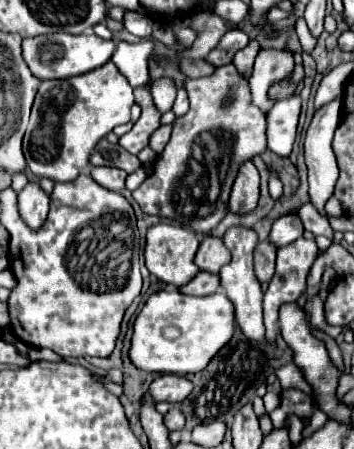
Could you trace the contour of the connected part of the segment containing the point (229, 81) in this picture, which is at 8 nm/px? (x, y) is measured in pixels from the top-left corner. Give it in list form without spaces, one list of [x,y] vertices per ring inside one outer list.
[[[231,63],[219,67],[215,75],[209,75],[203,79],[185,79],[185,89],[191,101],[191,109],[187,115],[175,119],[173,135],[165,151],[161,153],[161,161],[155,163],[153,175],[147,177],[133,191],[133,199],[147,215],[175,219],[181,225],[187,225],[201,235],[209,235],[219,225],[219,221],[227,215],[229,191],[239,171],[239,163],[267,151],[267,141],[265,141],[267,121],[265,121],[265,113],[259,111],[259,107],[255,107],[251,99],[249,81],[241,77]]]

